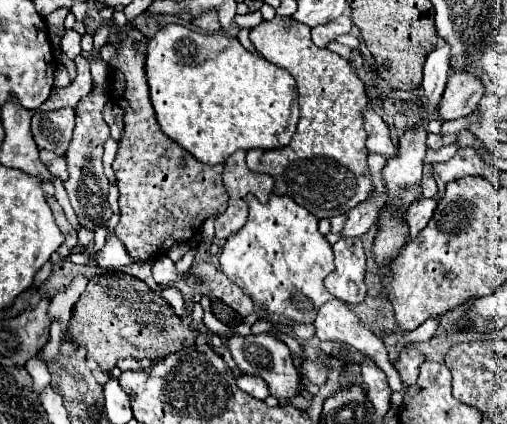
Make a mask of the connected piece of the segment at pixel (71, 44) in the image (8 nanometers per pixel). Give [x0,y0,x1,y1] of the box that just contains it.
[60,30,82,58]

